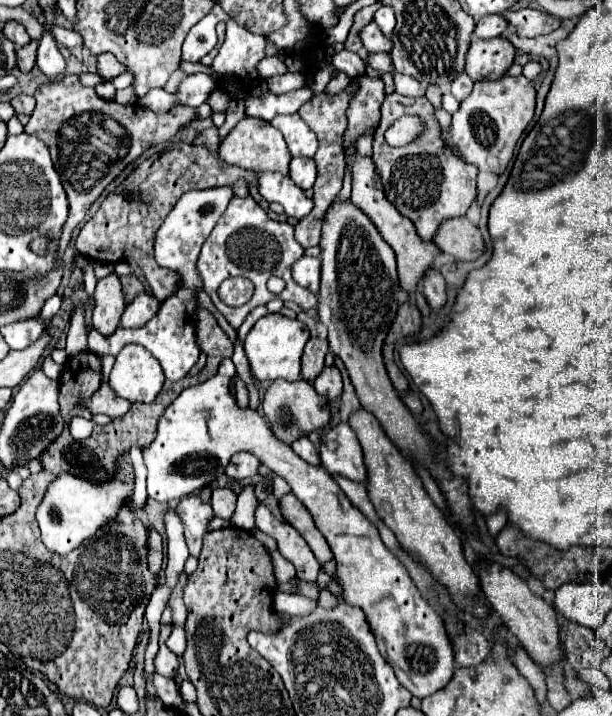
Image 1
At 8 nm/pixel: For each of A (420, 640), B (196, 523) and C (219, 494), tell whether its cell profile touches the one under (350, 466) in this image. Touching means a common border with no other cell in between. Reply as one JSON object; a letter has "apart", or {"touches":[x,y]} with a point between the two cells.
{"A":{"touches":[326,469]},"B":"apart","C":"apart"}

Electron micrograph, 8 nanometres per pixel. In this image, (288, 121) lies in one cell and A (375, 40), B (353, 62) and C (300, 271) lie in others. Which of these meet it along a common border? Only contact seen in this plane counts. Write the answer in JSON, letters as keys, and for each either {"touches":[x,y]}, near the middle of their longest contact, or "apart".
{"A":"apart","B":"apart","C":"apart"}

